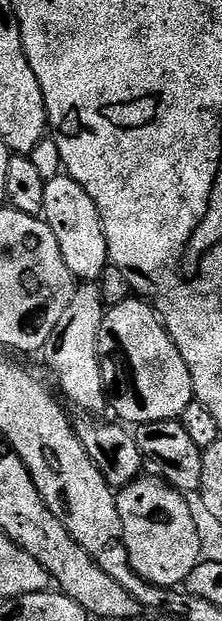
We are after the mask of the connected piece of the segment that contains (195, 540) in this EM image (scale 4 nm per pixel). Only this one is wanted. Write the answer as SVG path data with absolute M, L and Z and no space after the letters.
M142 476L124 486L116 499L131 567L144 581L171 589L184 586L191 571L201 564L201 529L189 506L190 498L164 480L156 480Z

